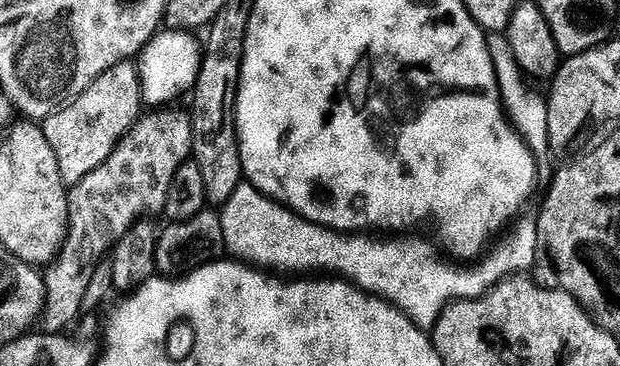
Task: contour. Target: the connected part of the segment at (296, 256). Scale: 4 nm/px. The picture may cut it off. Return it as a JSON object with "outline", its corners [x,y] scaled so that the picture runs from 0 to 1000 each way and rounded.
{"outline":[[[392,497],[382,511],[368,552],[358,566],[355,596],[358,631],[363,642],[365,686],[371,702],[405,727],[411,724],[429,735],[450,732],[463,743],[518,738],[511,743],[563,768],[579,792],[629,825],[684,907],[700,899],[705,874],[729,825],[776,814],[815,760],[848,740],[844,735],[858,721],[860,683],[863,672],[866,675],[858,642],[856,648],[834,645],[826,658],[818,656],[808,664],[773,721],[750,732],[711,713],[700,678],[679,650],[621,645],[618,648],[621,653],[608,656],[606,642],[602,639],[558,639],[552,631],[534,628],[526,617],[508,615],[502,604],[492,604],[489,593],[455,555],[419,527],[411,508],[400,497]]]}

